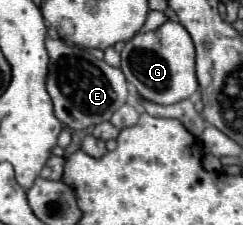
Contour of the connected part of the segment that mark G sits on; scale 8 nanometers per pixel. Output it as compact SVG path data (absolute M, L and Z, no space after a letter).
M168 20L158 30L138 32L122 48L120 70L126 80L136 88L138 96L154 104L176 104L190 98L200 86L194 70L194 44L190 34L180 22Z

